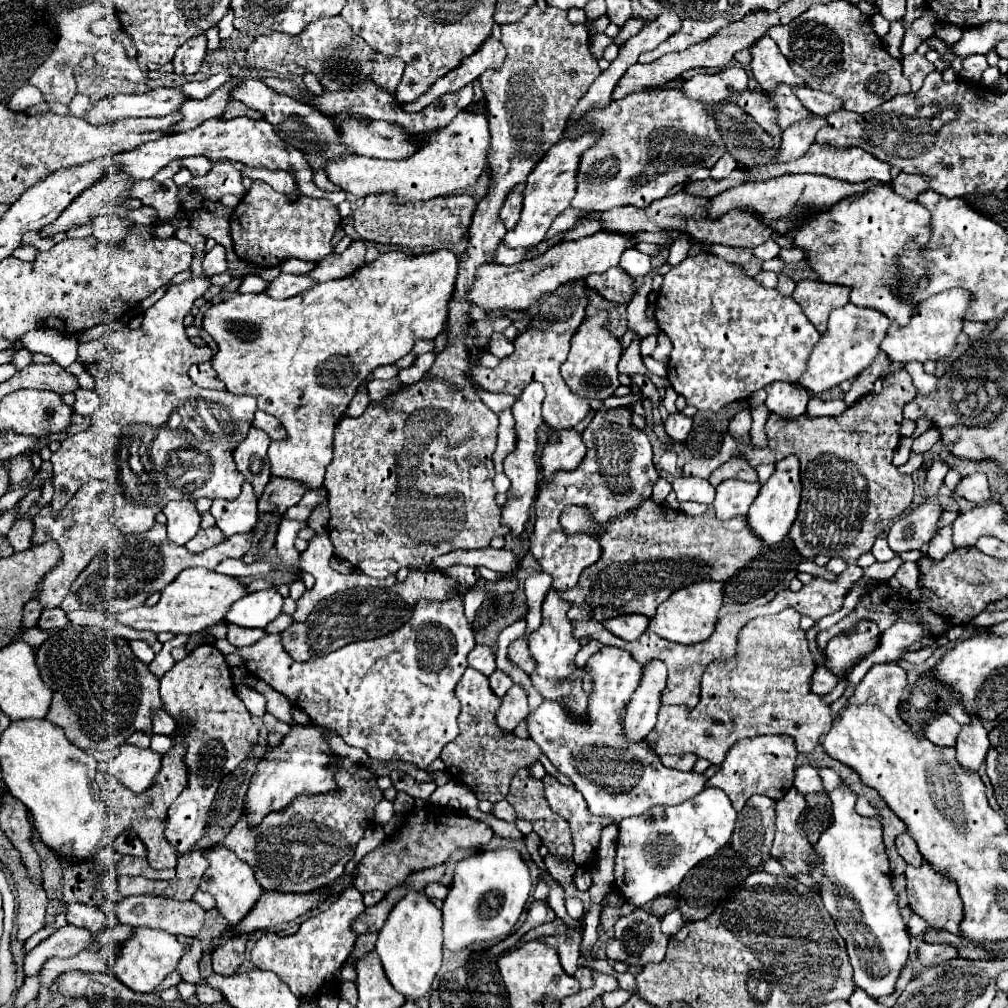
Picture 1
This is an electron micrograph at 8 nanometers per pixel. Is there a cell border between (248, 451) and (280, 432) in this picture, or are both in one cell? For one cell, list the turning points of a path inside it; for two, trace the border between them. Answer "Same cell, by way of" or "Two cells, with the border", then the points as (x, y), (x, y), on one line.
Two cells, with the border (252, 427), (264, 430), (272, 438), (272, 441)

